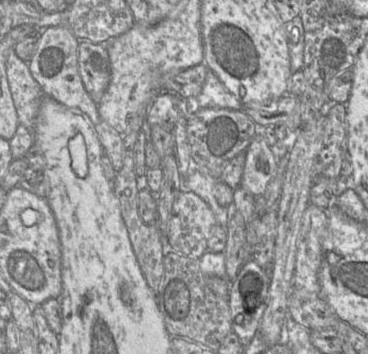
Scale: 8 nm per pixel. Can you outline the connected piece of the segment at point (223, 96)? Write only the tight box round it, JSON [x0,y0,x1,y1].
[196,70,243,110]

